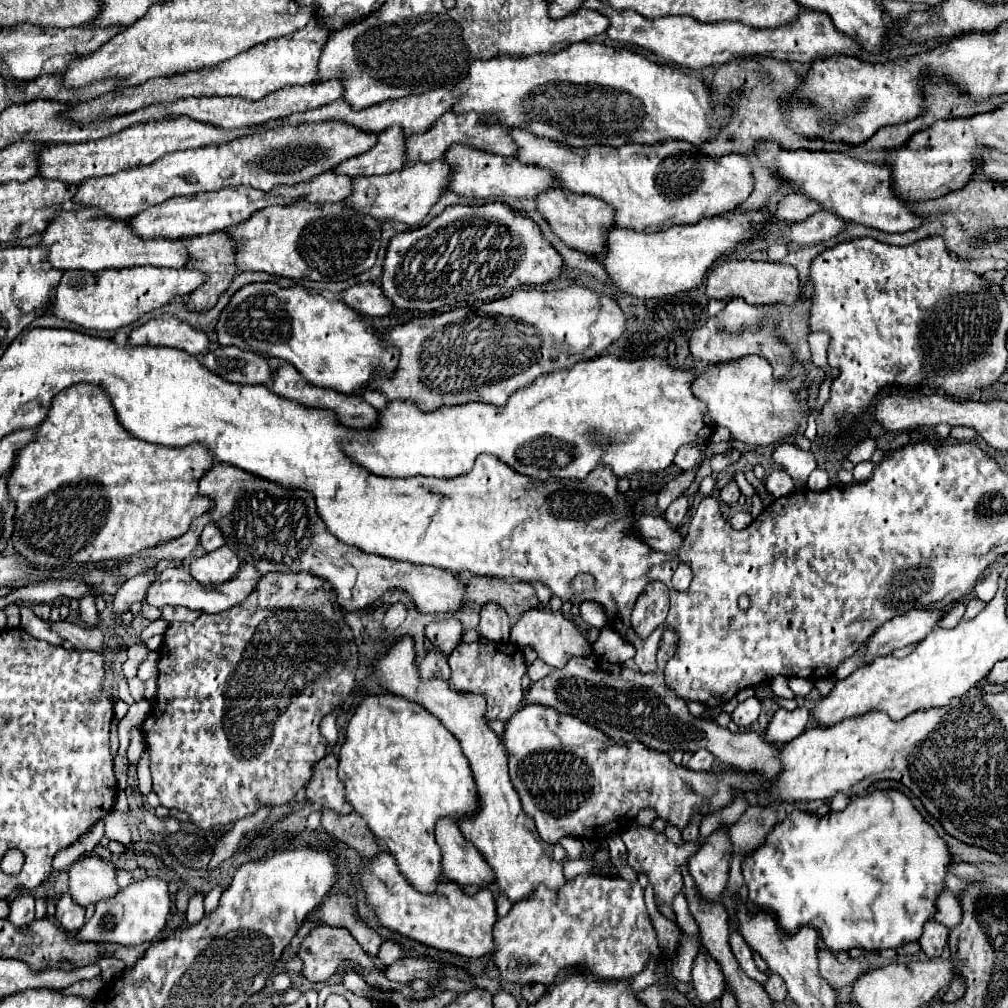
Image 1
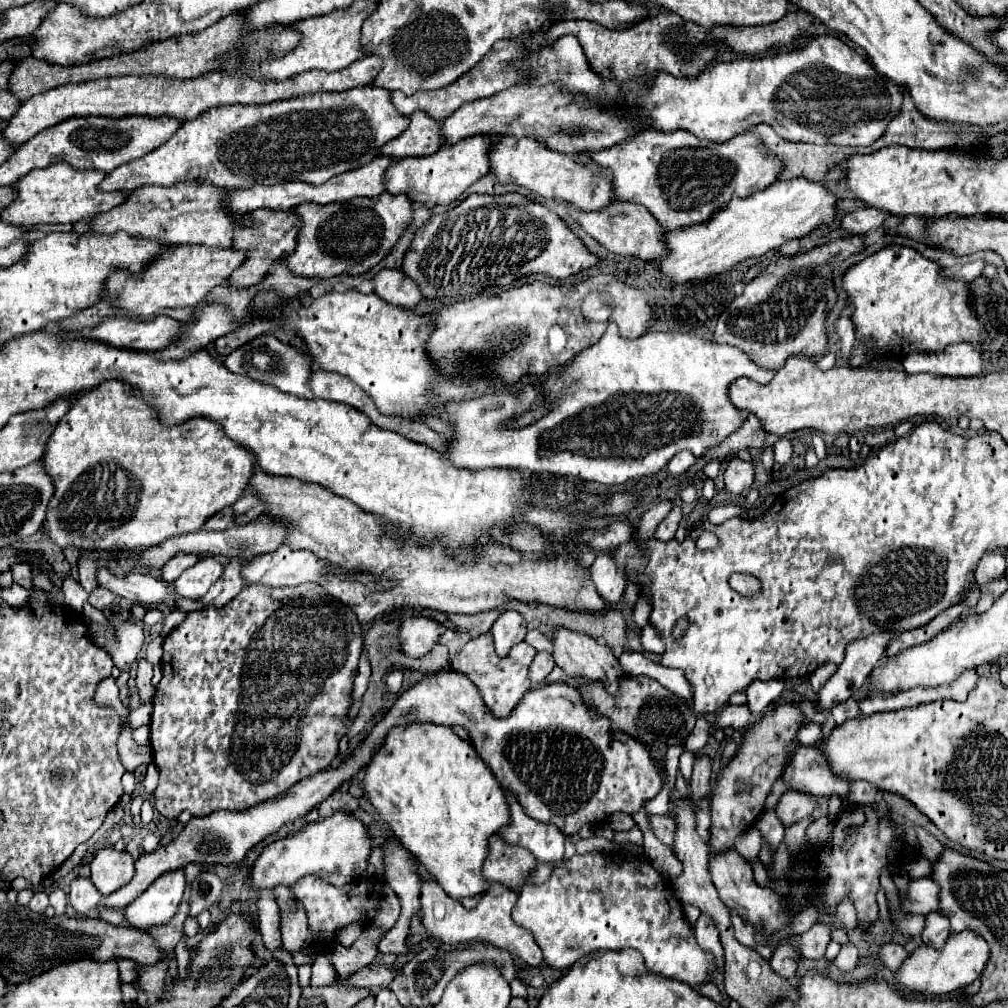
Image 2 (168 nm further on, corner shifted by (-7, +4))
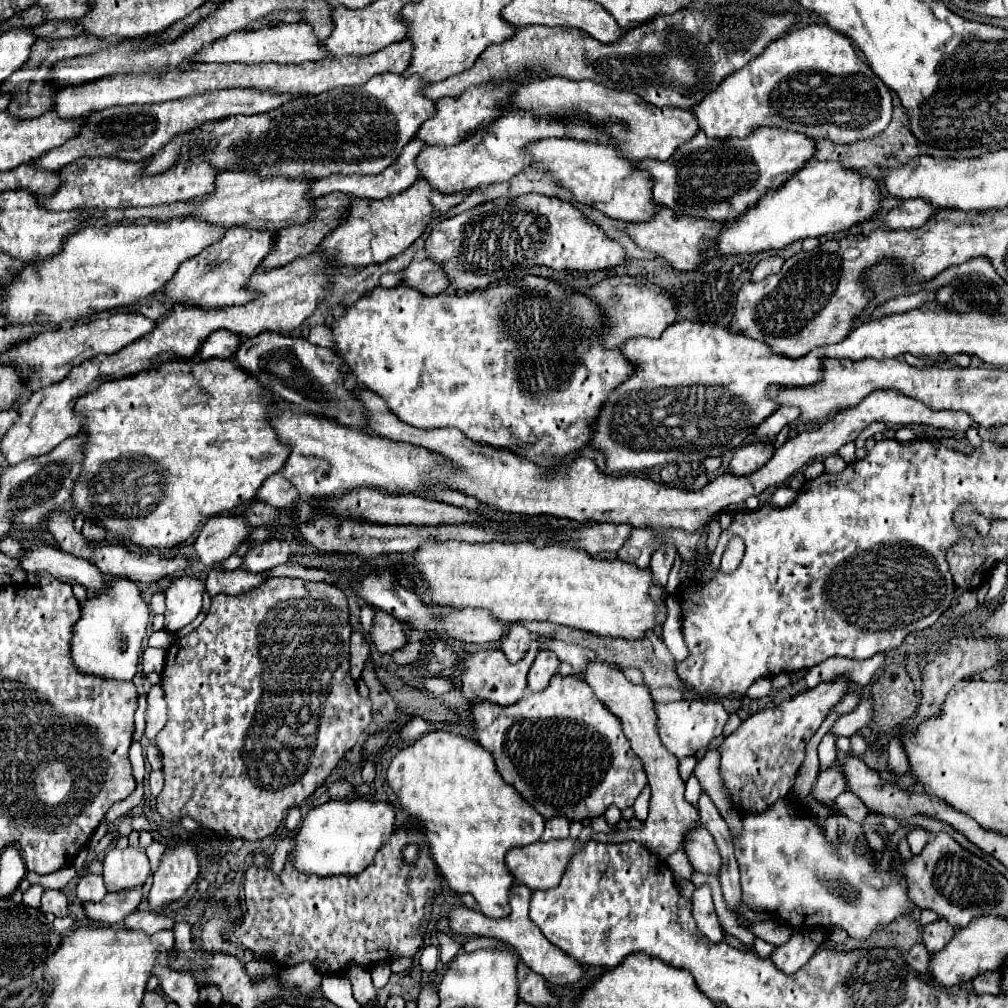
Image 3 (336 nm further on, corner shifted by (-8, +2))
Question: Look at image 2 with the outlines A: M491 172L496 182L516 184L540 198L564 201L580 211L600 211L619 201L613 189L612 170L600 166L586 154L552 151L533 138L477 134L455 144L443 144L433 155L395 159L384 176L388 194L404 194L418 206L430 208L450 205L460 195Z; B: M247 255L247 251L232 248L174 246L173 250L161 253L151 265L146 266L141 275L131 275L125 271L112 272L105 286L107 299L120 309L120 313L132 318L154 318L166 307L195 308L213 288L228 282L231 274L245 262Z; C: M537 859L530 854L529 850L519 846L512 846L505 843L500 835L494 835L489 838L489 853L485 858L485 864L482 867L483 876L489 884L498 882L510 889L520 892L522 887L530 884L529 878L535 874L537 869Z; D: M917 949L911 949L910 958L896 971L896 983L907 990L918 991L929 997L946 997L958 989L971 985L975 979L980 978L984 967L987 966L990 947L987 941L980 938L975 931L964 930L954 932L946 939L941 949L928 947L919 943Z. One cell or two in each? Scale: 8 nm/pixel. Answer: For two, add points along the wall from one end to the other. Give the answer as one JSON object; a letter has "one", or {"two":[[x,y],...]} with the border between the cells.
{"A":{"two":[[499,137],[488,147],[487,154],[491,171]]},"B":"one","C":"one","D":"one"}

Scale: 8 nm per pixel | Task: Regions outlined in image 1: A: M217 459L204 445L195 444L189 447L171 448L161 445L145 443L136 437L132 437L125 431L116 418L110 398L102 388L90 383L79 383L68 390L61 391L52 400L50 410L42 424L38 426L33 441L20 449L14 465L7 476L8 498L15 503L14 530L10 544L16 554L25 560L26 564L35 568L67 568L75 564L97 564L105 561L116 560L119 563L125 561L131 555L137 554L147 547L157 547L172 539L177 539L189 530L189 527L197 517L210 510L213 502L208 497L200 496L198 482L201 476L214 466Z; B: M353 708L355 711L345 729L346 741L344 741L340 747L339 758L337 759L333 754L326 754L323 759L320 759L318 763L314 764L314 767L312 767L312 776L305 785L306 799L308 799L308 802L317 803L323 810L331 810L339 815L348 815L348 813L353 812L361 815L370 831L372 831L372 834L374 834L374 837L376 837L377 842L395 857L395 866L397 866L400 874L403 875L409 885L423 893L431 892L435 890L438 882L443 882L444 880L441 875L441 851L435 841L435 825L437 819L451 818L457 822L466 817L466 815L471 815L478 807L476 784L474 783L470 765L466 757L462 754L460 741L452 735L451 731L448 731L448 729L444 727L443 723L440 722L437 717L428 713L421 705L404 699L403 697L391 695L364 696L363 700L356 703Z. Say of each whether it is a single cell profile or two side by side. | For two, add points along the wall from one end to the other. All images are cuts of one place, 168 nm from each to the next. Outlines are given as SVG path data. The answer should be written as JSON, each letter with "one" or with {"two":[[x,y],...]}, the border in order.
{"A":"one","B":{"two":[[338,759],[336,767],[337,778],[343,786],[346,802],[351,807],[352,812]]}}

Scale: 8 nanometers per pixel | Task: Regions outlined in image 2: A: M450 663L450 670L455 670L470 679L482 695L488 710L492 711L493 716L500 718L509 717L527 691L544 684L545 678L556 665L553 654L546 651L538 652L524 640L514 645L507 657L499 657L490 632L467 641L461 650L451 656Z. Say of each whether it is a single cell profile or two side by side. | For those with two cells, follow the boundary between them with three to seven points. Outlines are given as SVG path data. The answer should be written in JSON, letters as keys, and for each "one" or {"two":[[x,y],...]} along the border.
{"A":{"two":[[538,652],[528,666],[529,680],[533,686]]}}

